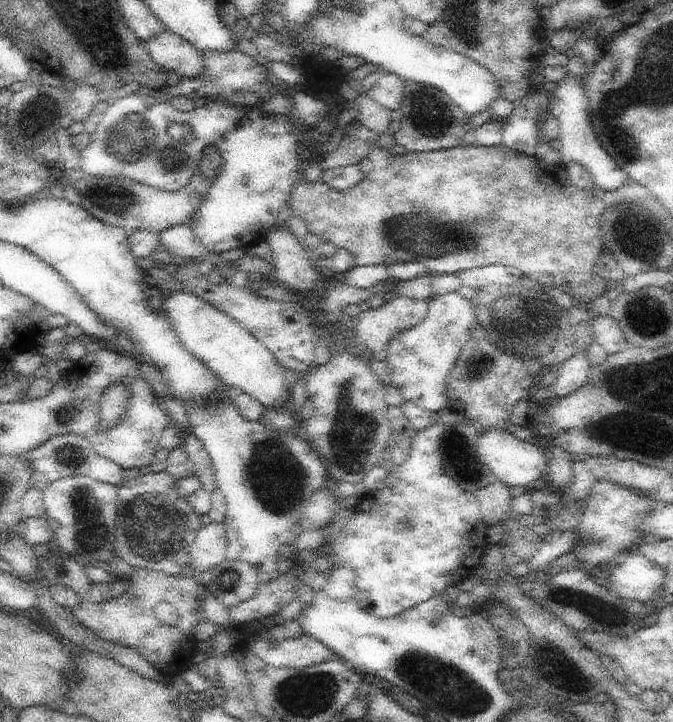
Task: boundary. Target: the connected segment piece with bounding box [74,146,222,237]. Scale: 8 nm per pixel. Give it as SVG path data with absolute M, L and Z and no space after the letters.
M208 146L202 154L198 169L192 178L192 182L183 190L169 192L160 188L153 188L140 182L134 182L130 178L94 178L84 175L74 187L79 190L77 204L90 212L97 220L108 225L122 228L128 237L138 230L150 230L161 234L172 226L180 224L190 225L192 216L198 212L198 208L204 202L206 192L212 188L222 170L222 158L220 152L214 146Z

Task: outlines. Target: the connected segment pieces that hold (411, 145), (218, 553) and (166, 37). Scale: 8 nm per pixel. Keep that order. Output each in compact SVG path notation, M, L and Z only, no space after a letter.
M404 80L404 86L406 86L406 96L401 105L402 122L394 136L396 145L404 146L408 151L425 152L465 144L464 134L468 132L470 118L462 108L456 106L442 90L434 86L419 84L412 80Z
M212 522L203 526L192 544L188 571L198 577L227 559L226 536L223 524Z
M169 29L145 44L152 60L166 72L176 72L180 77L200 78L206 70L202 52Z

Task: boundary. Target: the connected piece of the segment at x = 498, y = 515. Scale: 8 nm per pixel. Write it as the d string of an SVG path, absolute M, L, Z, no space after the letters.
M501 481L483 487L476 494L487 526L501 525L506 518L512 518L514 513L519 516L513 510L513 497L509 487Z

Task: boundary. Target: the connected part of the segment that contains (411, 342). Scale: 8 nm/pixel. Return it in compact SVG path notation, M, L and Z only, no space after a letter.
M457 291L441 295L433 294L428 301L426 318L420 324L416 324L414 328L408 328L406 332L402 332L400 336L394 336L388 344L386 358L384 358L390 371L390 376L386 379L388 385L395 387L406 402L414 402L420 408L439 413L439 411L448 407L449 400L446 388L448 388L450 372L454 369L454 364L458 362L466 342L470 341L476 322L479 321L473 300L466 299Z

